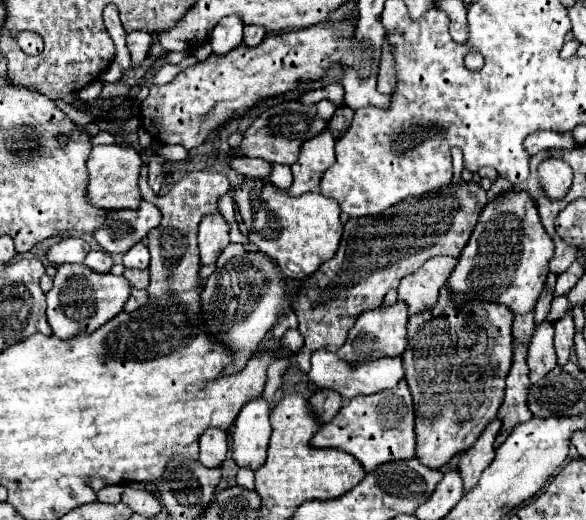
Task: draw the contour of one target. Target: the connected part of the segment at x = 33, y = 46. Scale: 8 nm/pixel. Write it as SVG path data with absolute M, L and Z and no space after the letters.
M21 32L21 34L17 36L17 42L19 42L21 50L23 50L25 54L29 54L29 56L39 56L39 54L43 52L43 40L41 40L41 36L35 34L35 32Z

